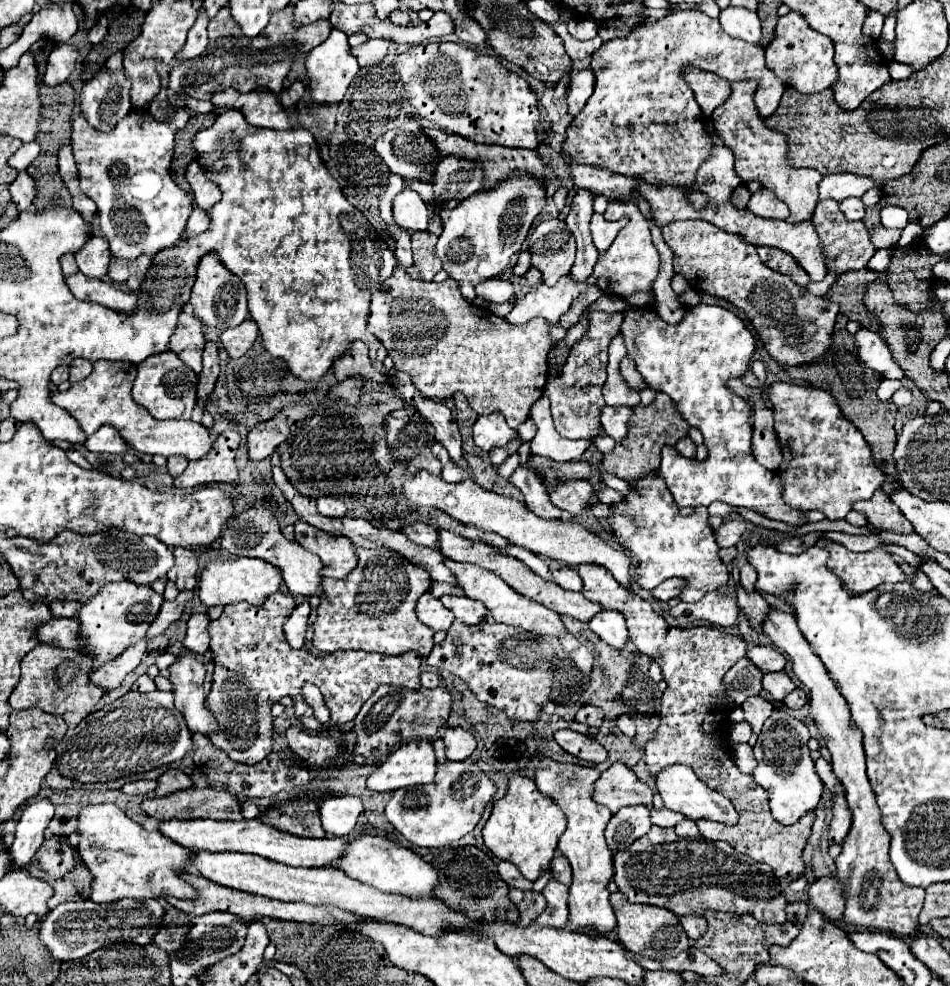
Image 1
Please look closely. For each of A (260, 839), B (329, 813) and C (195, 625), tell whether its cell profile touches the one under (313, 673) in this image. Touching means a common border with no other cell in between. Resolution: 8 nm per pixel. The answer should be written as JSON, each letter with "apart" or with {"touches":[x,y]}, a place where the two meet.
{"A":"apart","B":"apart","C":{"touches":[209,634]}}

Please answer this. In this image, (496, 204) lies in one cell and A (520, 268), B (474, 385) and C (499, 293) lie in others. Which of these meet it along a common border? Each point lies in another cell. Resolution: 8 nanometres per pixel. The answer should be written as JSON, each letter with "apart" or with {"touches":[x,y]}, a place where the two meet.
{"A":{"touches":[513,260]},"B":{"touches":[459,289]},"C":{"touches":[483,281]}}

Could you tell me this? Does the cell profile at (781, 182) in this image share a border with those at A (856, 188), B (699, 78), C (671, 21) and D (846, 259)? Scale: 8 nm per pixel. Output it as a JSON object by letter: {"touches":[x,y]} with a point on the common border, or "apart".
{"A":{"touches":[817,188]},"B":{"touches":[723,101]},"C":{"touches":[754,94]},"D":{"touches":[814,209]}}

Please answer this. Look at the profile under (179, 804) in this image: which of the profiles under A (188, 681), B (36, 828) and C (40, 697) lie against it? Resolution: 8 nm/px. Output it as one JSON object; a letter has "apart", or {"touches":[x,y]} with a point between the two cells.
{"A":"apart","B":"apart","C":"apart"}

